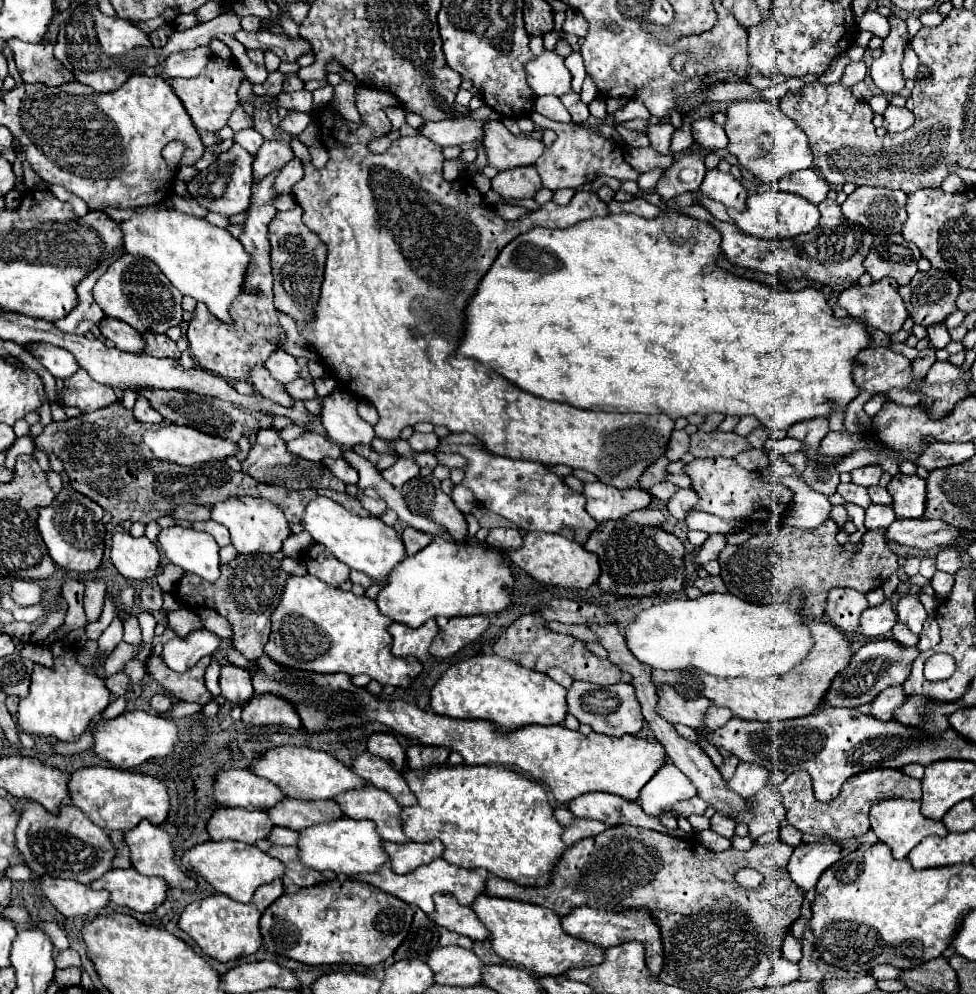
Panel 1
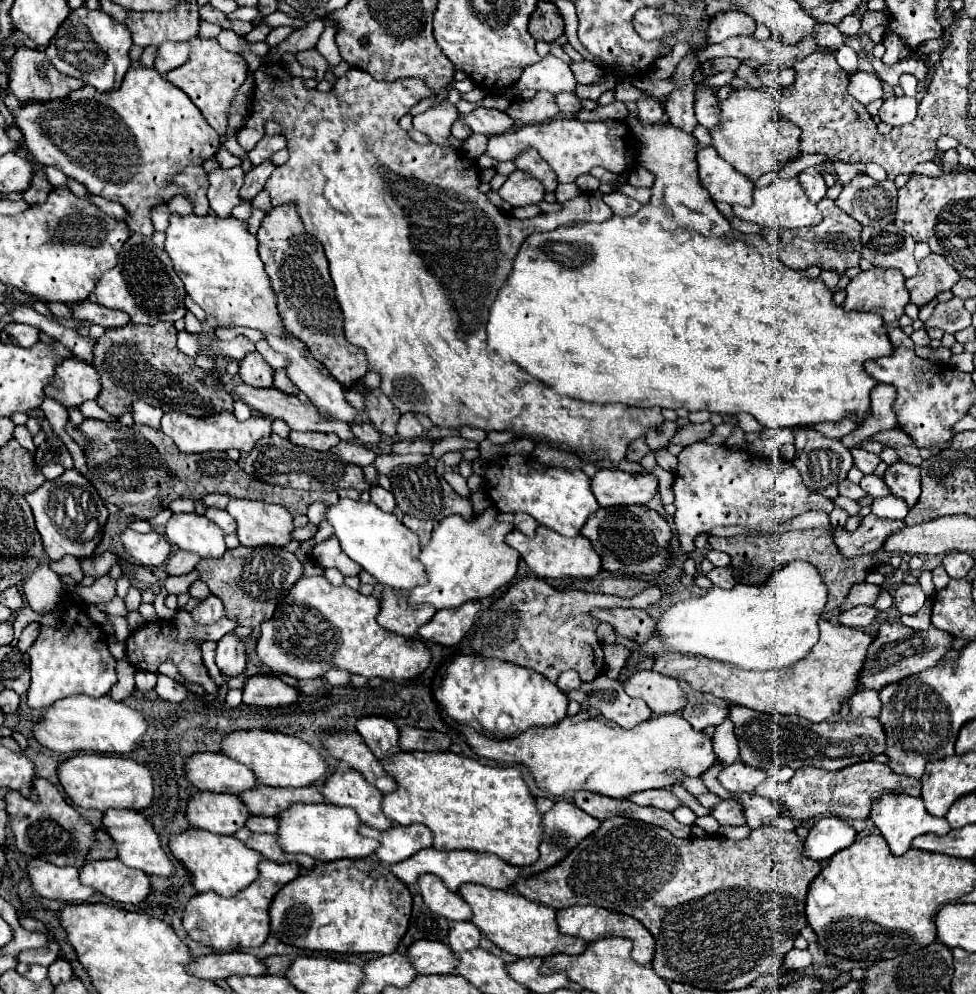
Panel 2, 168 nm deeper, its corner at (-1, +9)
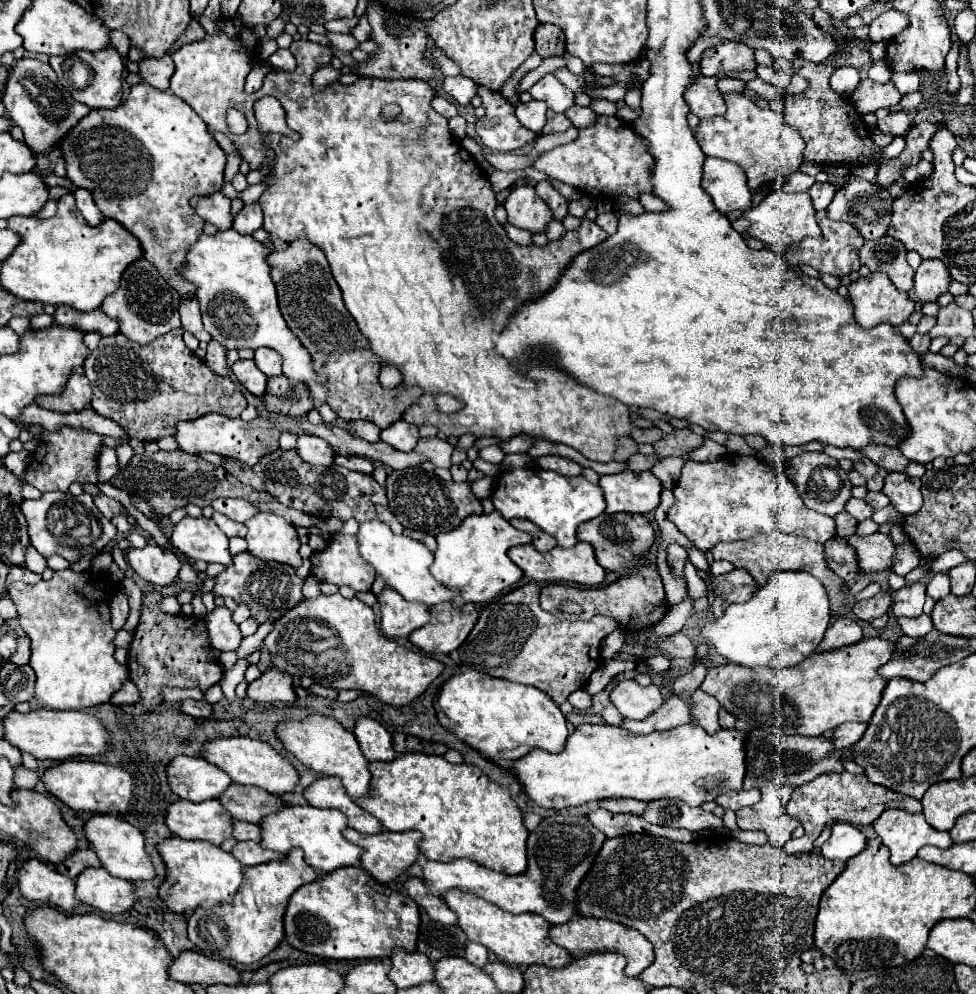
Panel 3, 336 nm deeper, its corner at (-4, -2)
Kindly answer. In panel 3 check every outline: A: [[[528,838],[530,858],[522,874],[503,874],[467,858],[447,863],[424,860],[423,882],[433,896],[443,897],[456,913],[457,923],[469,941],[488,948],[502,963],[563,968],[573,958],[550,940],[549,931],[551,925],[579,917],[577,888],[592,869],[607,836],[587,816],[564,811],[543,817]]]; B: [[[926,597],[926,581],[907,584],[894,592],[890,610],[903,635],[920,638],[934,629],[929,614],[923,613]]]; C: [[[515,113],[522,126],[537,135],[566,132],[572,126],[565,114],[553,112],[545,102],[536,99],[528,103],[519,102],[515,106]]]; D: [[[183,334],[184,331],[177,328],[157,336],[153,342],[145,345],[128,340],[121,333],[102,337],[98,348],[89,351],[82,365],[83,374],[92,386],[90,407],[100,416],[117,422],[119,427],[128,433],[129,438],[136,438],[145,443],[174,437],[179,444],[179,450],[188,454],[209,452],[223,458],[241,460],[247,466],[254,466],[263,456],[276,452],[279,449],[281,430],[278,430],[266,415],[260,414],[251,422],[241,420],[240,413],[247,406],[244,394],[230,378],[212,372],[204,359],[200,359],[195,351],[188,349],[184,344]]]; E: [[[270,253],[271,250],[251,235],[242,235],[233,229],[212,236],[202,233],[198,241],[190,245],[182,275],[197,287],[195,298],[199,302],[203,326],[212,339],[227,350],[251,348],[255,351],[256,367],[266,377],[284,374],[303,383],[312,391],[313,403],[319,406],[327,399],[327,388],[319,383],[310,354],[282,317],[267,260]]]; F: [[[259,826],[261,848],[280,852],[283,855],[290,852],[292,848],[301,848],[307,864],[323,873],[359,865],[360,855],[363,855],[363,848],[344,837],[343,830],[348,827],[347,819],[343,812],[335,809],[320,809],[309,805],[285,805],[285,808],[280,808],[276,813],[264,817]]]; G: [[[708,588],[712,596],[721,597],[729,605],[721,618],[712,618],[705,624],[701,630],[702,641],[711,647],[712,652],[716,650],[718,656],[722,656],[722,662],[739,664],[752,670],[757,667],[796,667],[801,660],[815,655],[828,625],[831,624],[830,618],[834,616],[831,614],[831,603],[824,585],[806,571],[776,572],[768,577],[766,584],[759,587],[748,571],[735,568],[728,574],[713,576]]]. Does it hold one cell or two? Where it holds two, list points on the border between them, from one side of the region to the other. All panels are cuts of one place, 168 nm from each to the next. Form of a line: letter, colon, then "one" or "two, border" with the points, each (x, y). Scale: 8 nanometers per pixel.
A: two, border (443, 896), (451, 887), (457, 887), (473, 892), (512, 913), (539, 913), (550, 925)
B: two, border (922, 613), (914, 617), (897, 616), (895, 618)
C: two, border (549, 109), (546, 112), (545, 122), (539, 132), (540, 134)
D: two, border (238, 418), (210, 412), (199, 418), (181, 420), (175, 426), (176, 430), (173, 436)
E: two, border (254, 350), (260, 346), (267, 346), (277, 351), (282, 360), (283, 373)
F: one
G: two, border (759, 587), (745, 601), (729, 603)

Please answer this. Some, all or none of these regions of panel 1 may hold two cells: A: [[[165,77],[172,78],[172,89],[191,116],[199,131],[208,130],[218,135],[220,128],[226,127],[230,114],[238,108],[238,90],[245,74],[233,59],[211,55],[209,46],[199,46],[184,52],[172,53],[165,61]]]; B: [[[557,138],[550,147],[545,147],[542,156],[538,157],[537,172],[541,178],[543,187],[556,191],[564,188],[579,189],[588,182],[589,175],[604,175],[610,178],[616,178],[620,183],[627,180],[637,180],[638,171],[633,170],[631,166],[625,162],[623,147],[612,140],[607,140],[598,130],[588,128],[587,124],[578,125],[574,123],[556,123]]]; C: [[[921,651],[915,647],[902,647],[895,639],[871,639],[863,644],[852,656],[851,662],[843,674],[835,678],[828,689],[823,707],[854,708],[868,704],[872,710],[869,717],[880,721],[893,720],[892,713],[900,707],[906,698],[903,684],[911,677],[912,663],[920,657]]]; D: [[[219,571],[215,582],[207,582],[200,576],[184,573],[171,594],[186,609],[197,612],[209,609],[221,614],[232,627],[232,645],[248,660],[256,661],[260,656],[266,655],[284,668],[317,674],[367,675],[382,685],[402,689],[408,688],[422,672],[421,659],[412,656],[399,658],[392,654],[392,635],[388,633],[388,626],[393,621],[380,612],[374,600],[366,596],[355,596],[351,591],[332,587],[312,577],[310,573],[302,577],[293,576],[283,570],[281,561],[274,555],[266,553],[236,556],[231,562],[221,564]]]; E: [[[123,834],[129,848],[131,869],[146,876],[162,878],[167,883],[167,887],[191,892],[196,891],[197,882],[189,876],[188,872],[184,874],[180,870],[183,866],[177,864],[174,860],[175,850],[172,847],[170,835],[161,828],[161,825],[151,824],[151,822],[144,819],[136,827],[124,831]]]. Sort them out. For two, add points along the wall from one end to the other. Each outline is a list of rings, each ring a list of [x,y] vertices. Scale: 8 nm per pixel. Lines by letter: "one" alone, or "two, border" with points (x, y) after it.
A: two, border (211, 55), (205, 66), (193, 77), (173, 79)
B: one
C: two, border (902, 685), (892, 685), (889, 688), (885, 688), (871, 703)
D: two, border (291, 575), (287, 578), (278, 604), (271, 612), (270, 633), (263, 645), (263, 654)
E: one

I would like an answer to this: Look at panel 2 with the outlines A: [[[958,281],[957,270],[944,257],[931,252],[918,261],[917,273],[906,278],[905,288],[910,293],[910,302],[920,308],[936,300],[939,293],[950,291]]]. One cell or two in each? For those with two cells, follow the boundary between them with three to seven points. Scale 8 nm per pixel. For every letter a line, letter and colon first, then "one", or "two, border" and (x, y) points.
A: one

